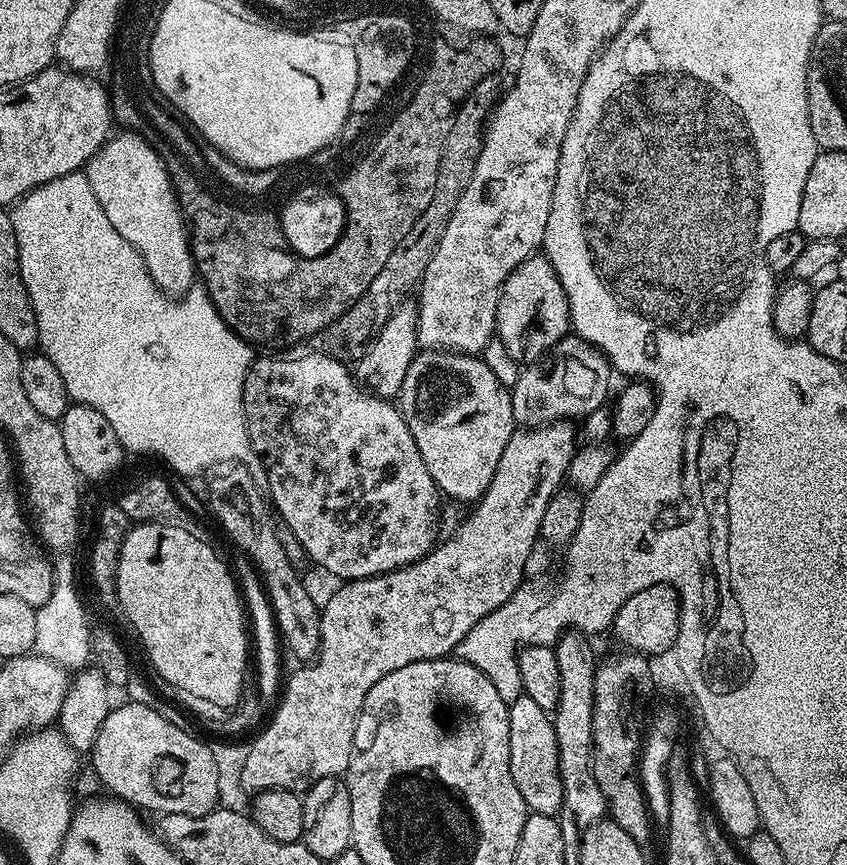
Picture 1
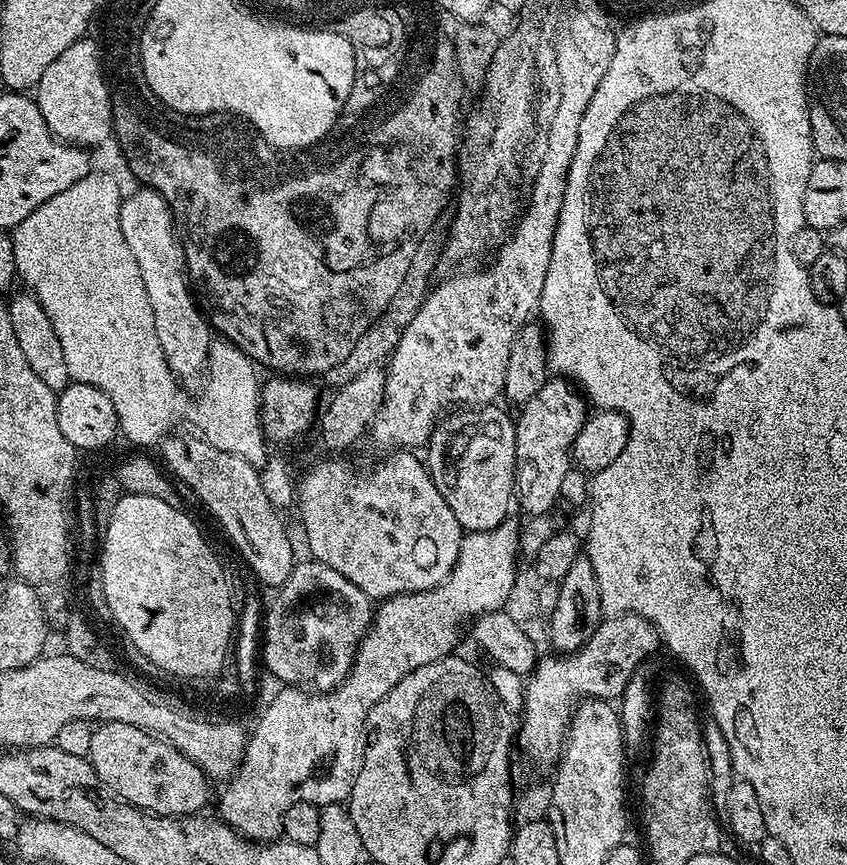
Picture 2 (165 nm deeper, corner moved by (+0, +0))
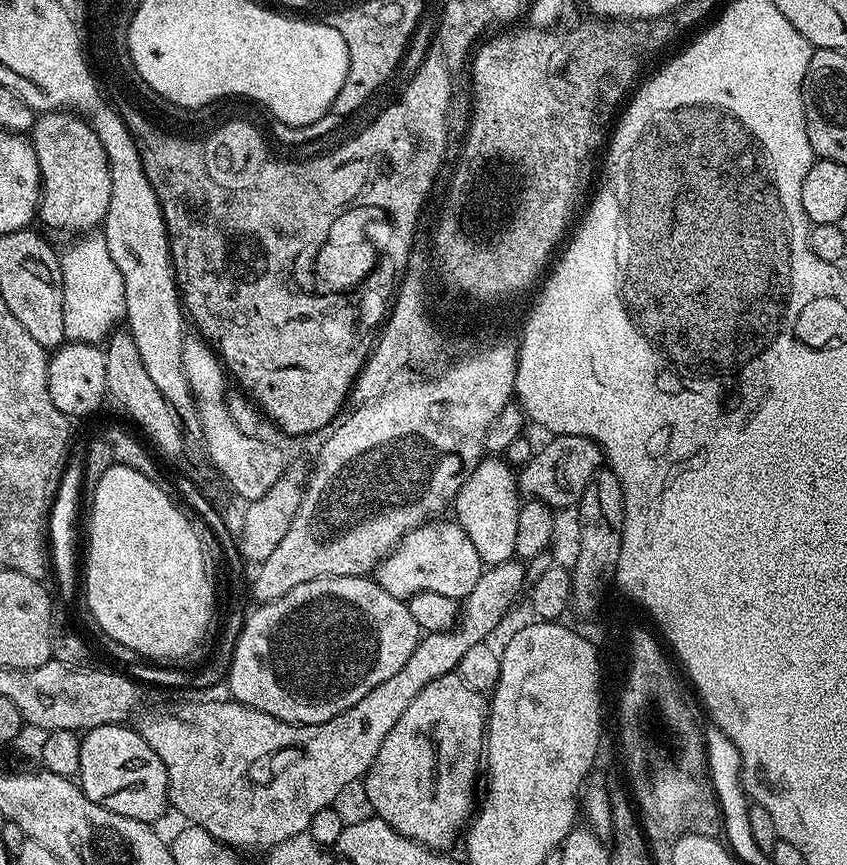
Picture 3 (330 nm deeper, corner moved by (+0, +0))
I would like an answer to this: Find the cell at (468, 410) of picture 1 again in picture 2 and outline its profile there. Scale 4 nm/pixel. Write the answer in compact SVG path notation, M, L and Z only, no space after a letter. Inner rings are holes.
M480 406L475 410L464 410L461 416L452 420L452 428L456 432L440 432L434 430L426 445L426 463L432 475L434 486L438 486L438 494L446 498L446 506L454 510L454 518L458 518L460 527L468 532L490 530L509 519L508 507L513 507L516 491L516 425L513 417L507 416L497 406Z

